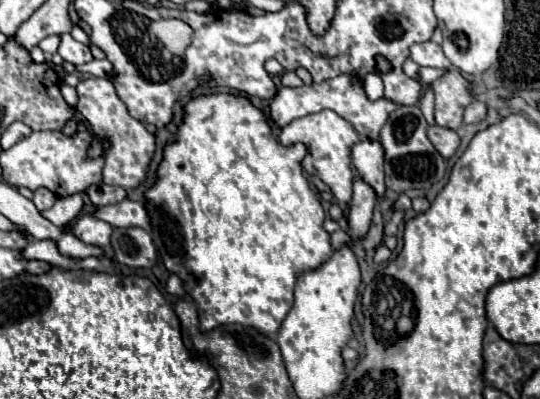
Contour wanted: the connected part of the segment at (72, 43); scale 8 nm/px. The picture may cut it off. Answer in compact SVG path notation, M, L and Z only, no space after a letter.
M63 34L63 36L61 36L59 56L61 56L64 61L70 62L76 66L93 60L91 50L89 50L85 44L81 44L81 42L73 40L73 38L71 38L71 34Z

